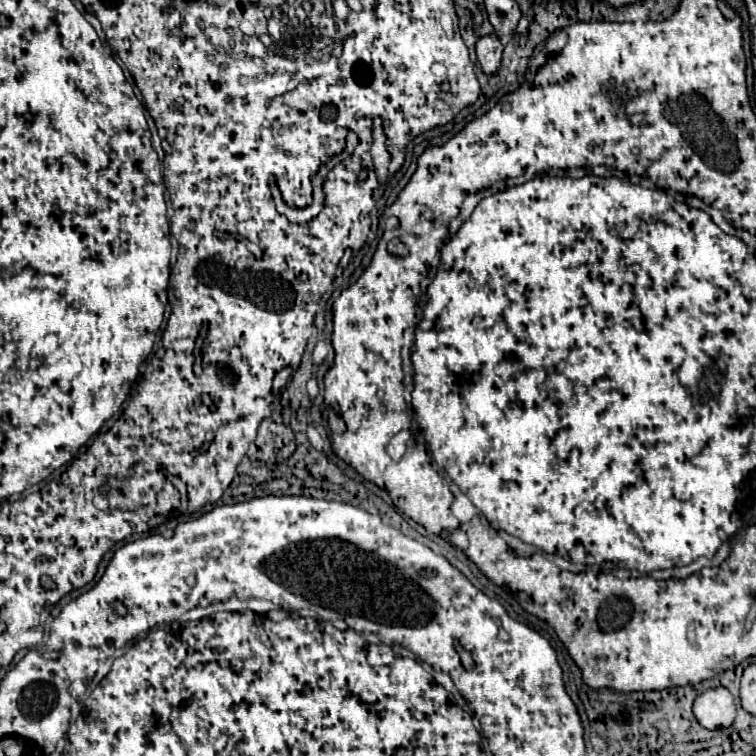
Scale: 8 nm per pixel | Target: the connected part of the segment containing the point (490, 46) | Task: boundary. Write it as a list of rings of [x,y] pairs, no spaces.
[[[486,34],[478,40],[478,62],[484,74],[494,74],[502,64],[504,46],[496,34]]]

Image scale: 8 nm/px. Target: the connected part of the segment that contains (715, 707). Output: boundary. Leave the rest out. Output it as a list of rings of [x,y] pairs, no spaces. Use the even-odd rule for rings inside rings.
[[[710,688],[702,692],[694,700],[694,716],[708,730],[728,728],[736,716],[732,694],[726,688]]]

